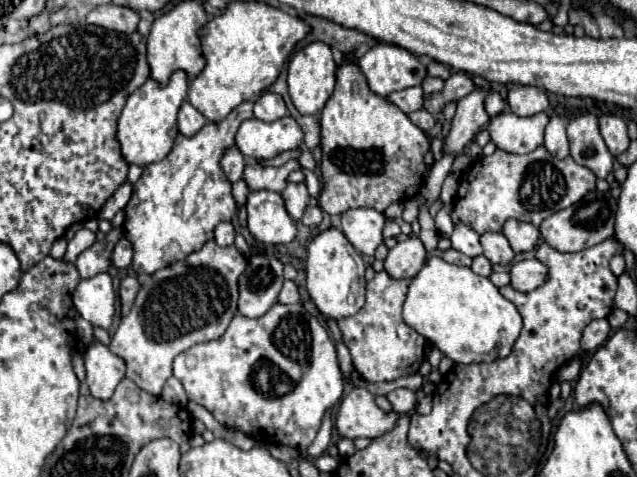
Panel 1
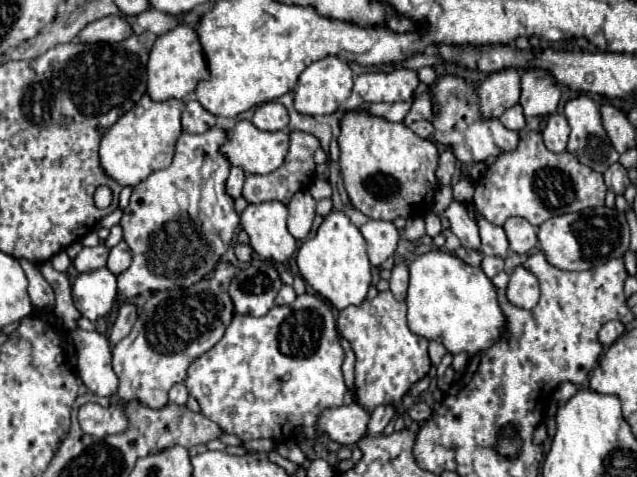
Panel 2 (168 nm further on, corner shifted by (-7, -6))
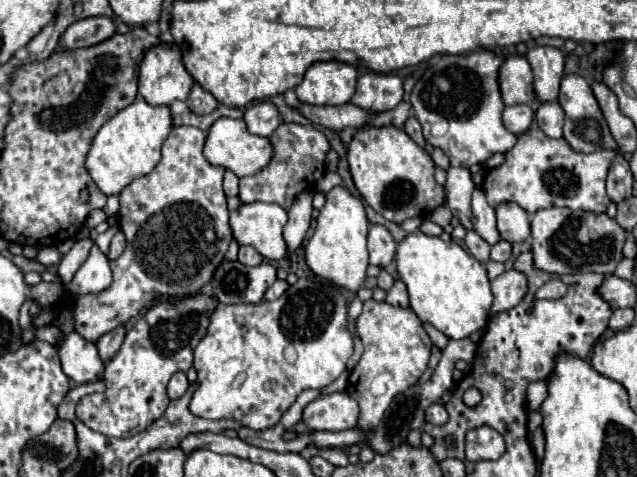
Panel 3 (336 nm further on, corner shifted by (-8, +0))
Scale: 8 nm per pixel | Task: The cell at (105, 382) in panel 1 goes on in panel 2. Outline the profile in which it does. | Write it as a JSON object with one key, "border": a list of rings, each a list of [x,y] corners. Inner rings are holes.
{"border":[[[77,328],[73,332],[77,348],[77,374],[83,384],[97,396],[111,398],[117,392],[119,378],[111,368],[109,340],[99,332]]]}

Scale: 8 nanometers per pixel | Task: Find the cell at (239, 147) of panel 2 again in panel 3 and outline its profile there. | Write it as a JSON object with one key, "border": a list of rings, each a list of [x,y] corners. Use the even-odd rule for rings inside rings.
{"border":[[[218,118],[208,134],[206,134],[206,142],[204,142],[204,156],[212,166],[222,166],[224,170],[234,172],[238,178],[242,176],[250,176],[256,174],[260,168],[264,168],[264,164],[268,164],[268,160],[272,158],[272,144],[268,138],[262,136],[252,136],[246,130],[244,120],[232,120],[232,118]]]}

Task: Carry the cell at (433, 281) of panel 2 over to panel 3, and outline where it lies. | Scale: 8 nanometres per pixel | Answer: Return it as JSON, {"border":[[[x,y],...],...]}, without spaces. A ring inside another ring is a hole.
{"border":[[[422,232],[408,234],[404,240],[398,242],[398,248],[396,248],[396,270],[398,270],[398,278],[408,288],[410,308],[414,310],[414,314],[422,322],[430,322],[434,328],[438,328],[440,332],[444,332],[448,338],[454,338],[454,340],[468,338],[476,330],[484,328],[486,316],[488,316],[488,308],[492,306],[490,280],[486,276],[484,266],[472,254],[468,254],[460,244],[456,244],[454,240],[444,242],[442,238],[426,236]]]}

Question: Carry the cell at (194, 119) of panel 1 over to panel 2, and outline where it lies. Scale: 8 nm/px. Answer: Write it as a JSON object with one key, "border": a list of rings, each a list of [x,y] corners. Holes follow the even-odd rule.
{"border":[[[191,100],[185,104],[183,116],[183,130],[189,134],[203,134],[207,132],[211,126],[215,126],[215,116],[211,112],[207,112],[197,100]]]}

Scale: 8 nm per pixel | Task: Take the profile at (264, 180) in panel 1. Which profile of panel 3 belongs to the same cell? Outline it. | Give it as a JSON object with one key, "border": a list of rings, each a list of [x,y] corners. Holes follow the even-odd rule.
{"border":[[[280,124],[276,132],[270,136],[274,154],[268,166],[264,166],[260,172],[252,176],[240,178],[240,200],[250,202],[274,202],[282,208],[290,208],[292,200],[304,192],[312,190],[314,184],[324,176],[324,158],[330,150],[330,142],[324,136],[324,132],[316,130],[314,126],[300,126],[300,124]],[[288,158],[288,160],[286,160]],[[286,190],[288,190],[288,204],[286,204]]]}

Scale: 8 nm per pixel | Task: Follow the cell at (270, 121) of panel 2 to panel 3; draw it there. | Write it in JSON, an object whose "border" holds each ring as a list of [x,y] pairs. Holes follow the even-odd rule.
{"border":[[[262,102],[262,104],[254,104],[252,108],[246,110],[244,122],[246,122],[246,128],[250,134],[268,138],[278,128],[280,114],[272,102]]]}

